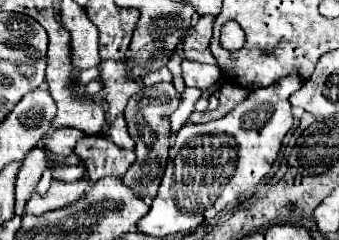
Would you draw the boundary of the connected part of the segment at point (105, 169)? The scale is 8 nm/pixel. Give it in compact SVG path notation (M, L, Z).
M103 136L101 140L79 140L75 154L85 162L93 182L105 176L123 176L135 162L135 152L127 152Z

